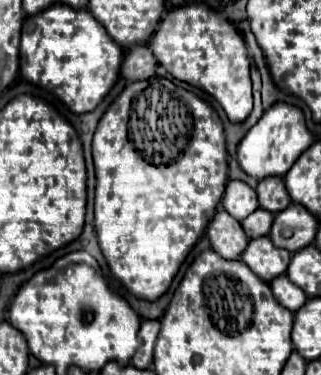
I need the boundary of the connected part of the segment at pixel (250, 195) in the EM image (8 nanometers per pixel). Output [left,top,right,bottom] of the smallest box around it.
[221,180,259,222]

